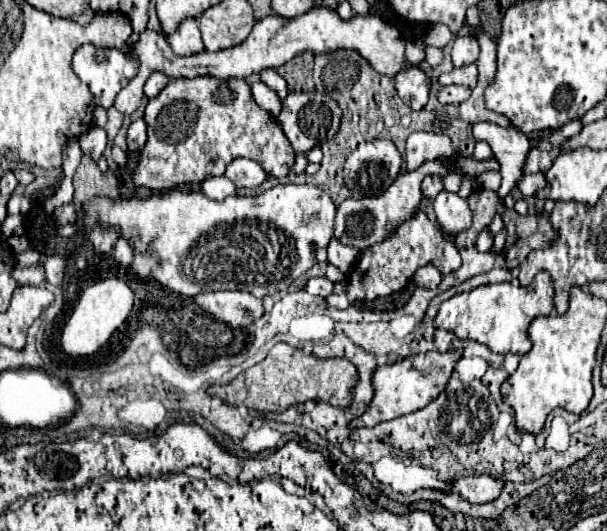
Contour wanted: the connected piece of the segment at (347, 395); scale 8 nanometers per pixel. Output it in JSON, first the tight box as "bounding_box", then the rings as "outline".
{"bounding_box":[215,343,355,413],"outline":[[[277,343],[269,355],[255,367],[239,373],[231,383],[215,387],[215,395],[229,405],[245,405],[259,413],[285,411],[306,401],[323,401],[335,407],[351,403],[351,389],[355,387],[355,365],[347,359],[317,359],[305,355],[287,343]]]}

